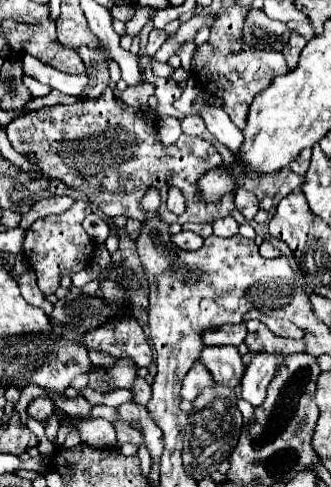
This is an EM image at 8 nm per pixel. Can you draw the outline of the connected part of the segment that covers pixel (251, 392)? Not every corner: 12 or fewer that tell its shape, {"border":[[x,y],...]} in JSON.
{"border":[[255,355],[243,373],[243,399],[259,407],[285,357]]}

